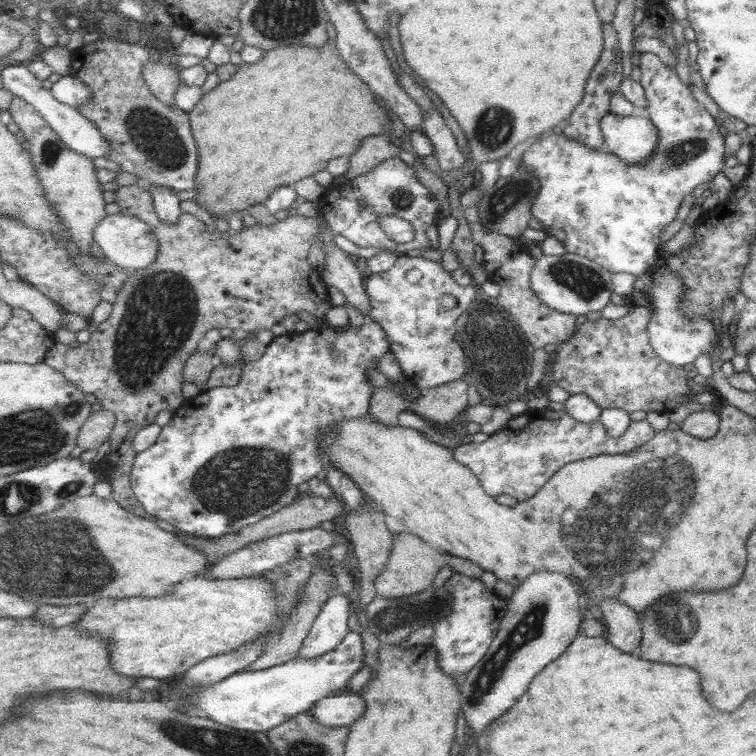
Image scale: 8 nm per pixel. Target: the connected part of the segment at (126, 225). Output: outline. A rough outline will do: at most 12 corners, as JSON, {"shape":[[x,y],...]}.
{"shape":[[108,215],[95,232],[107,259],[129,270],[160,258],[145,219]]}

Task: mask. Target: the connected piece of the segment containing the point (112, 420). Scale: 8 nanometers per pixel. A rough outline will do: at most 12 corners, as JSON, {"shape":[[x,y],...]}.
{"shape":[[113,410],[90,415],[79,437],[84,450],[111,438],[118,422]]}

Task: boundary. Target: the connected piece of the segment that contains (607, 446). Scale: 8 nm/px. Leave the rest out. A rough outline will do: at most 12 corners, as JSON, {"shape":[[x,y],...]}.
{"shape":[[529,408],[452,449],[486,494],[534,496],[565,464],[650,442],[646,419]]}

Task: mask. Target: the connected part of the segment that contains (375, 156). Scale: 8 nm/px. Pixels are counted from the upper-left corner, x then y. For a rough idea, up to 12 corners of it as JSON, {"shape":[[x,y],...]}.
{"shape":[[388,136],[366,138],[352,155],[348,181],[372,172],[401,155]]}

